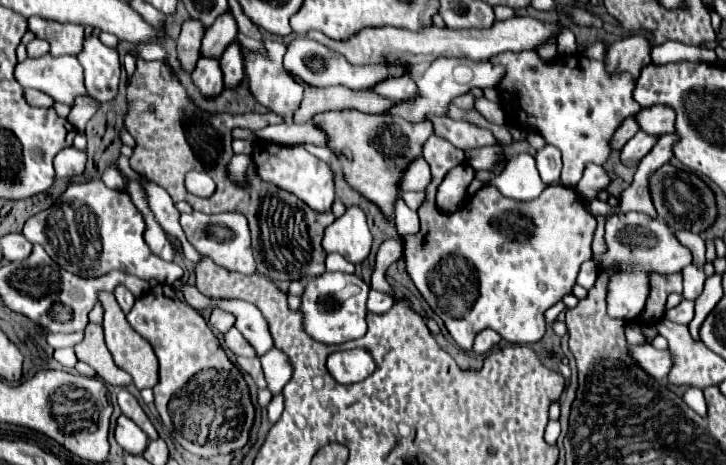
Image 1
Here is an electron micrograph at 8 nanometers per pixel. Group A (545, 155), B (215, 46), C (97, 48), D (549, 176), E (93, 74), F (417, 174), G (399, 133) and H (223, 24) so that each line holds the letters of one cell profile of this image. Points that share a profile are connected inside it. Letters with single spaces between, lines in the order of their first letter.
A D
B H
C E
F
G

